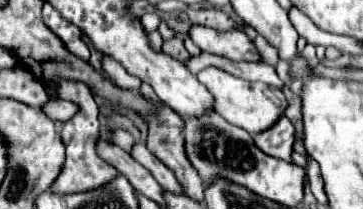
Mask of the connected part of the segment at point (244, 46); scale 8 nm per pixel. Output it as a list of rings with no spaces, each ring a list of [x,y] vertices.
[[[195,23],[189,27],[189,37],[197,47],[201,47],[207,53],[215,53],[235,61],[259,61],[259,53],[253,41],[243,31],[237,29],[219,31]]]

